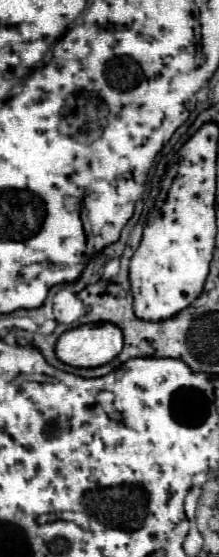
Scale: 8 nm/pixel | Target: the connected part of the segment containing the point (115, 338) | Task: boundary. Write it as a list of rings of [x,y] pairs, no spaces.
[[[94,323],[68,329],[56,343],[56,357],[74,367],[110,363],[124,347],[124,335],[114,323]]]

